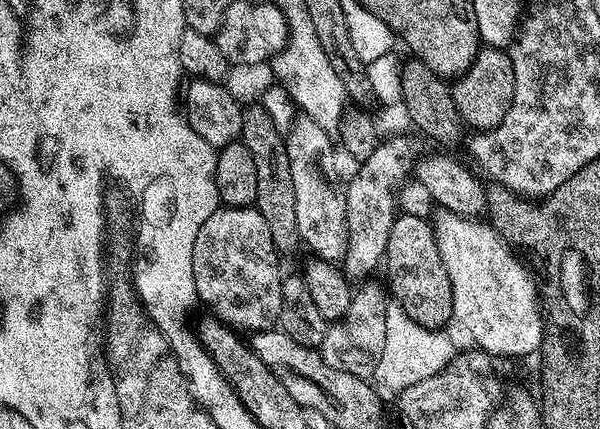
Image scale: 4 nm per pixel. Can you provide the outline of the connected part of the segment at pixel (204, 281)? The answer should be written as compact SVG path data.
M219 206L212 217L200 225L200 233L196 233L196 245L192 245L192 277L196 281L193 294L202 298L213 314L234 329L247 327L250 333L269 331L277 324L282 304L284 271L278 268L278 261L280 254L272 243L268 221L264 221L255 206Z

